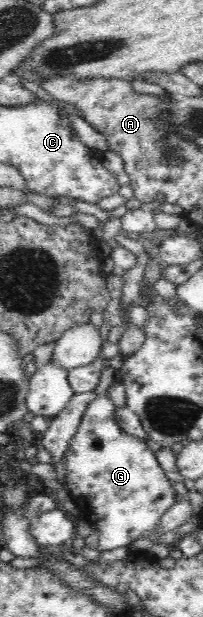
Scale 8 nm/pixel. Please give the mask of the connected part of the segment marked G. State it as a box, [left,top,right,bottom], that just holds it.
[65,393,177,552]

